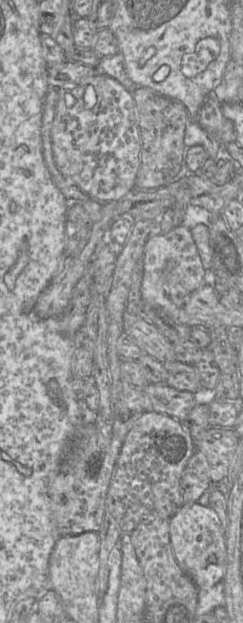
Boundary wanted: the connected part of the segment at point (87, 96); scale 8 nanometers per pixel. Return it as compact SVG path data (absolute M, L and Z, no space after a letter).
M97 74L86 78L73 87L54 87L58 89L58 101L55 107L55 119L52 123L51 137L53 141L53 160L56 168L66 180L71 180L82 192L98 202L117 201L125 197L135 188L135 181L141 163L141 137L132 93L114 78L106 74Z

